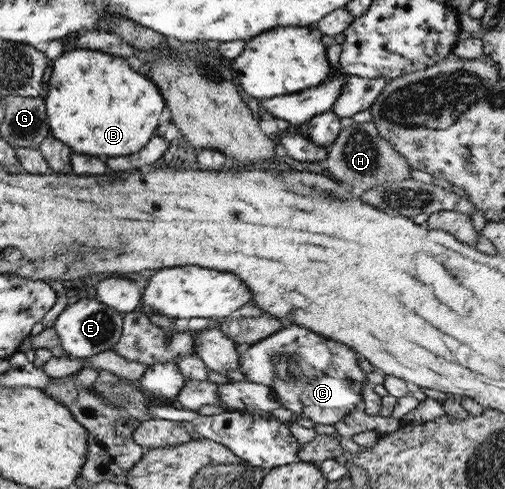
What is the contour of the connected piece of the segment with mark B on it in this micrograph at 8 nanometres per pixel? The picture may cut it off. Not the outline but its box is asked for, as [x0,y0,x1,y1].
[43,50,165,159]

